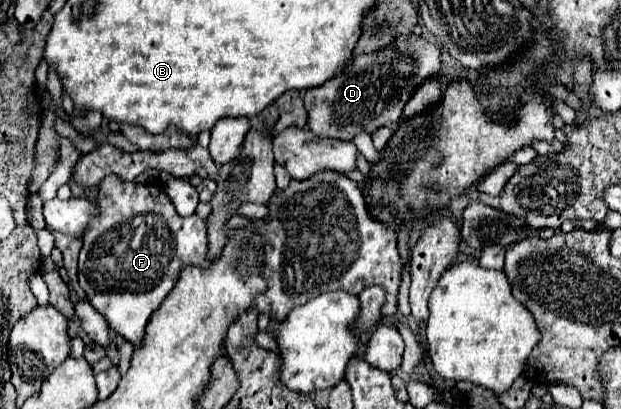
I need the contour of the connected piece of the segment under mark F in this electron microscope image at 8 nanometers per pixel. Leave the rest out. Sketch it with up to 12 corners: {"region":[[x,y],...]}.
{"region":[[101,181],[79,285],[133,345],[207,223],[159,183]]}

